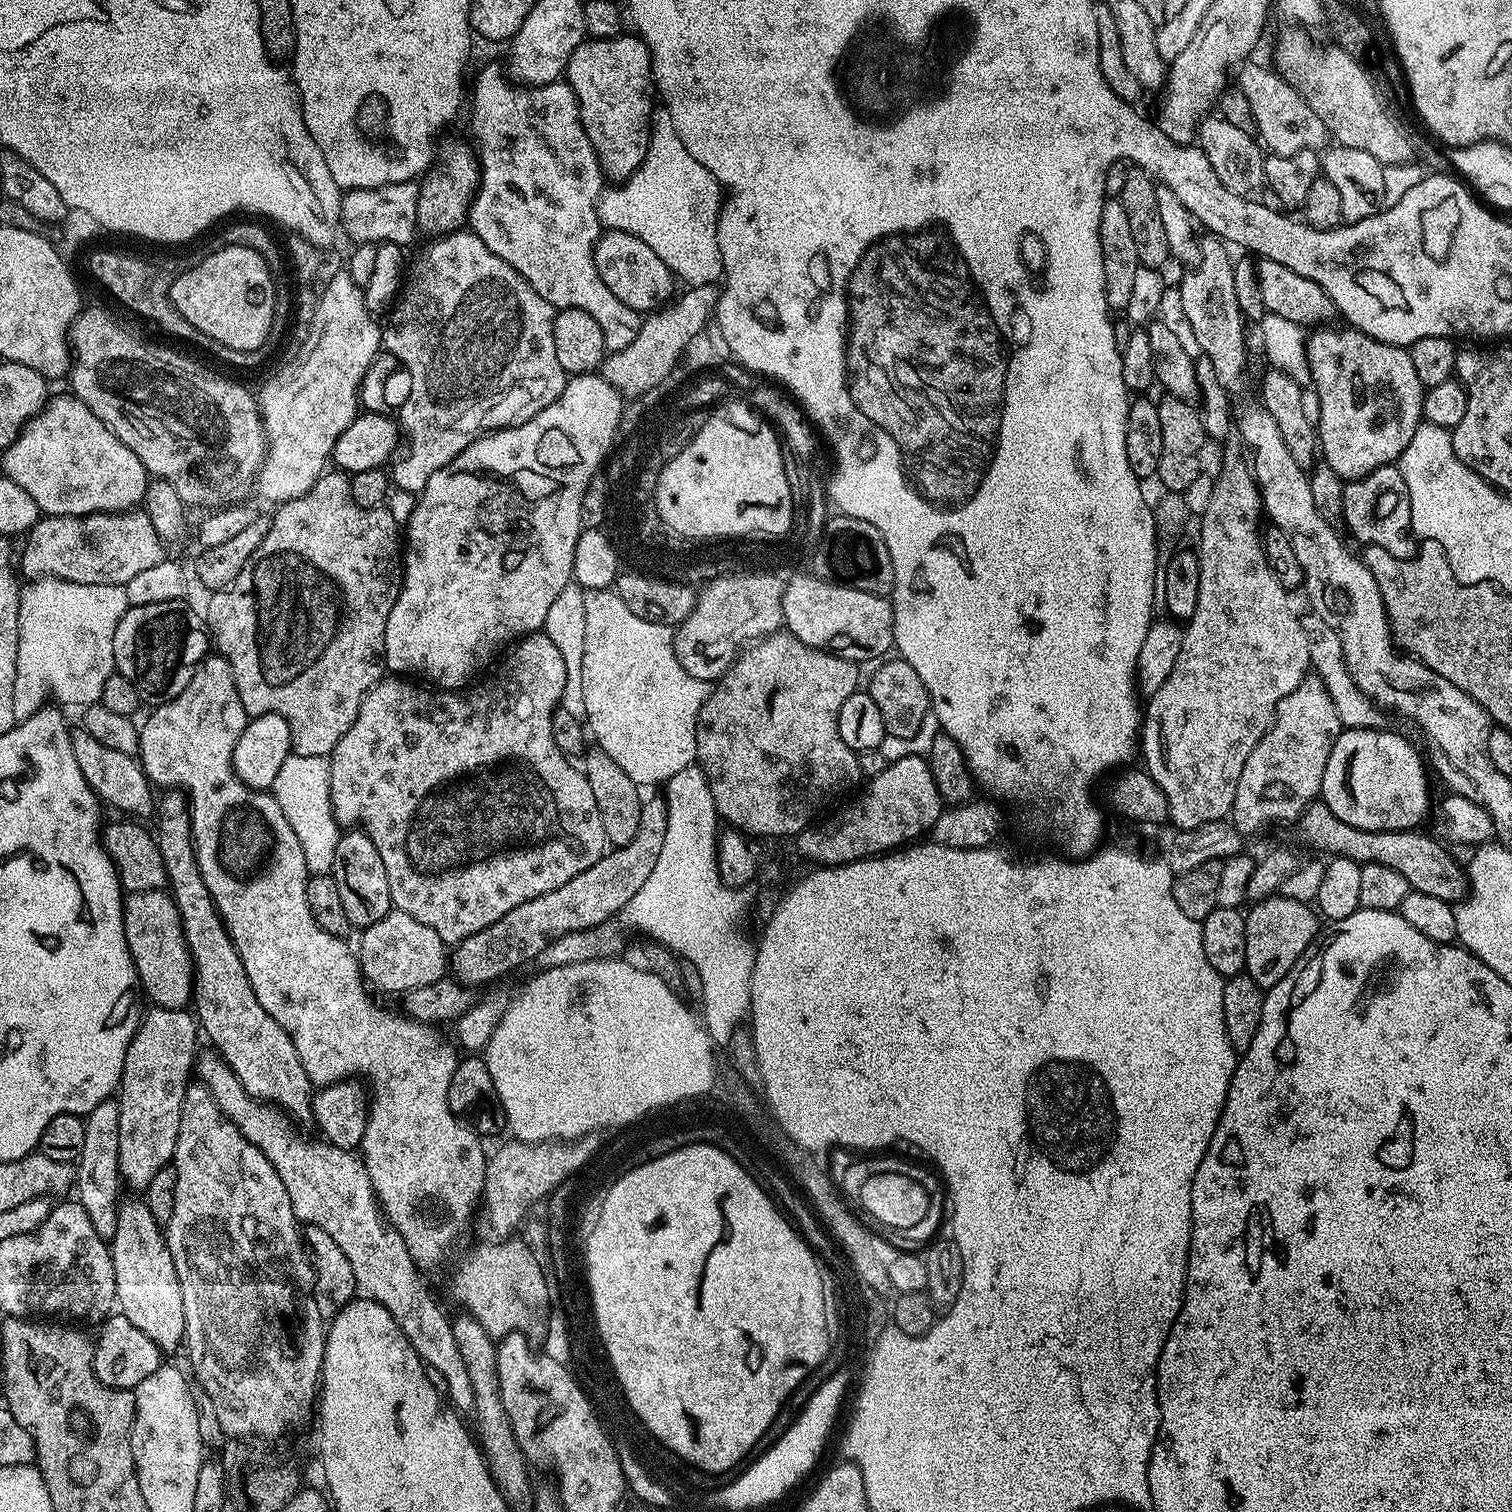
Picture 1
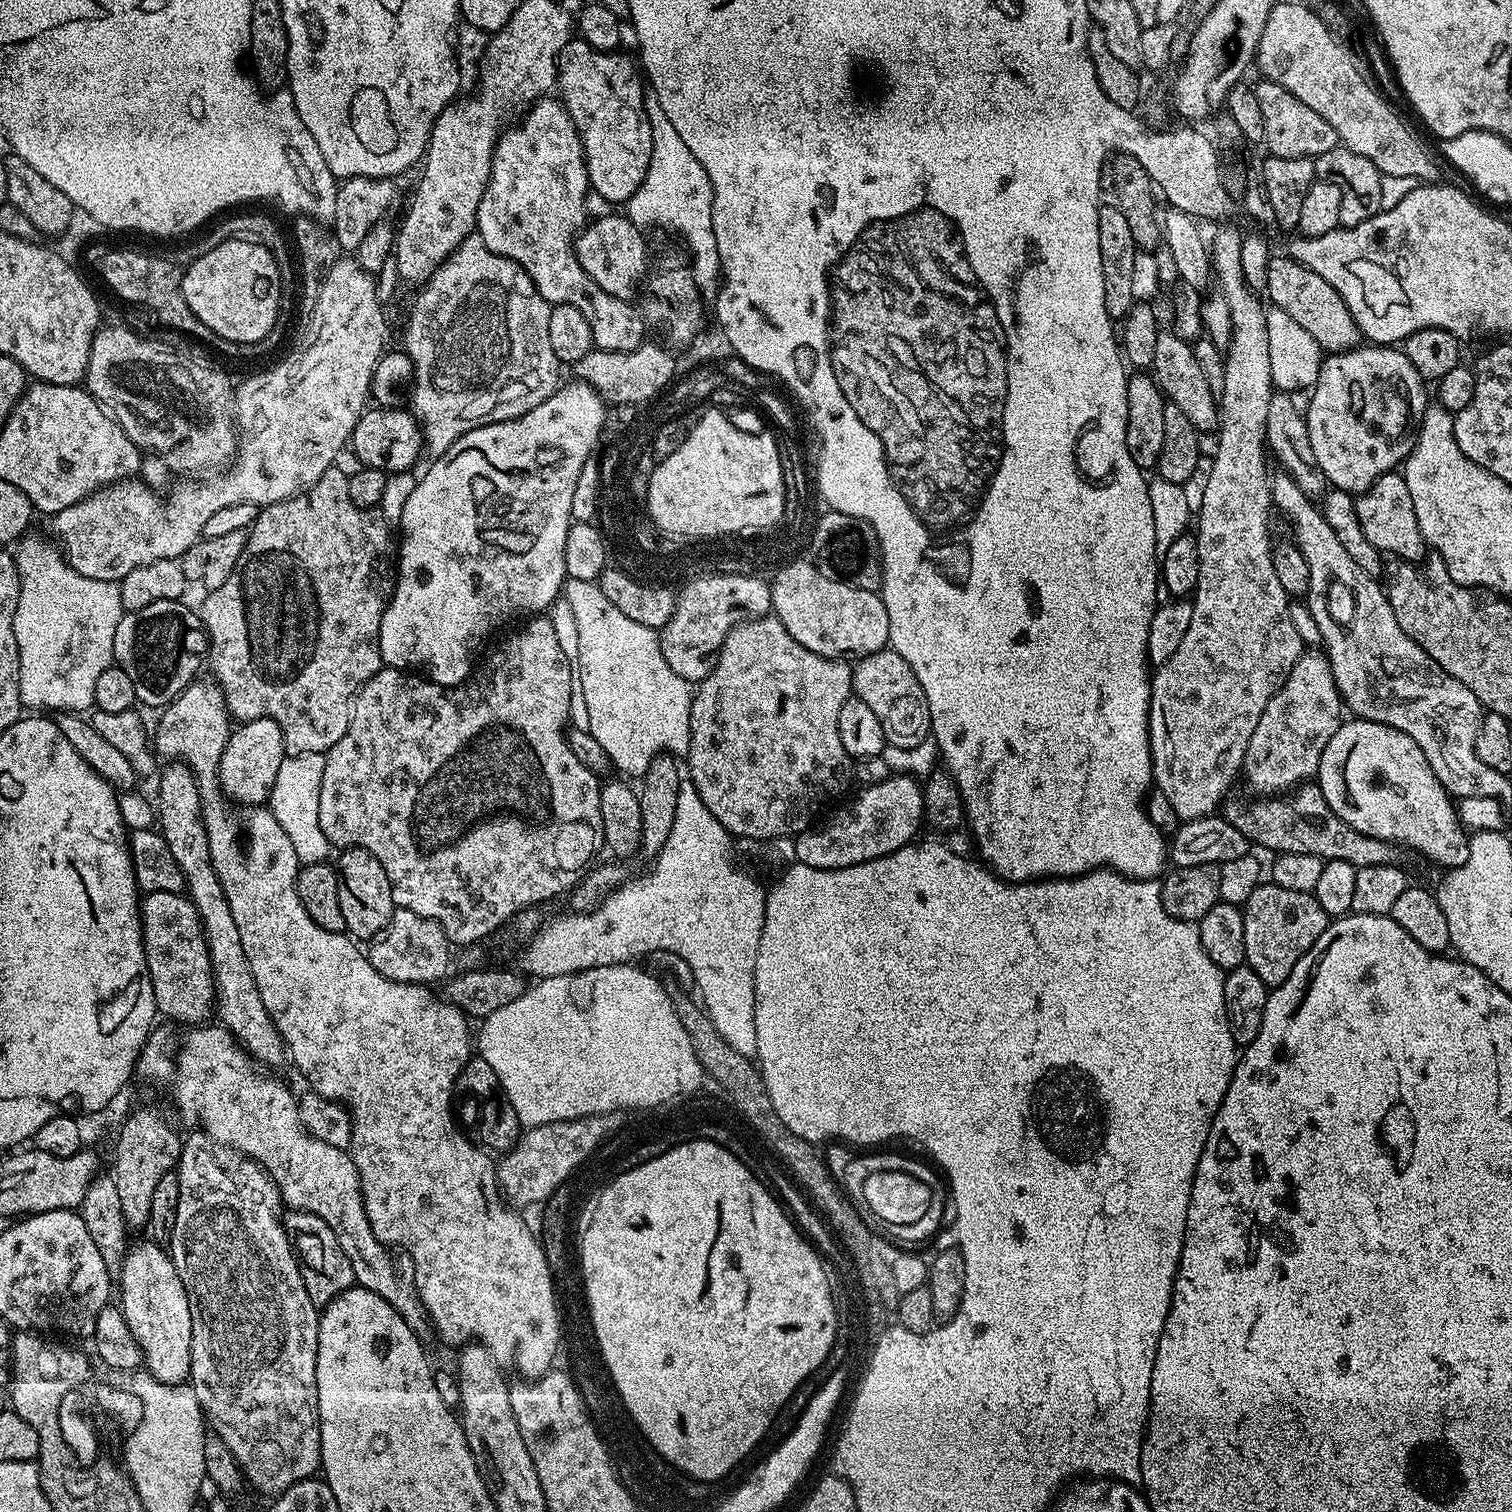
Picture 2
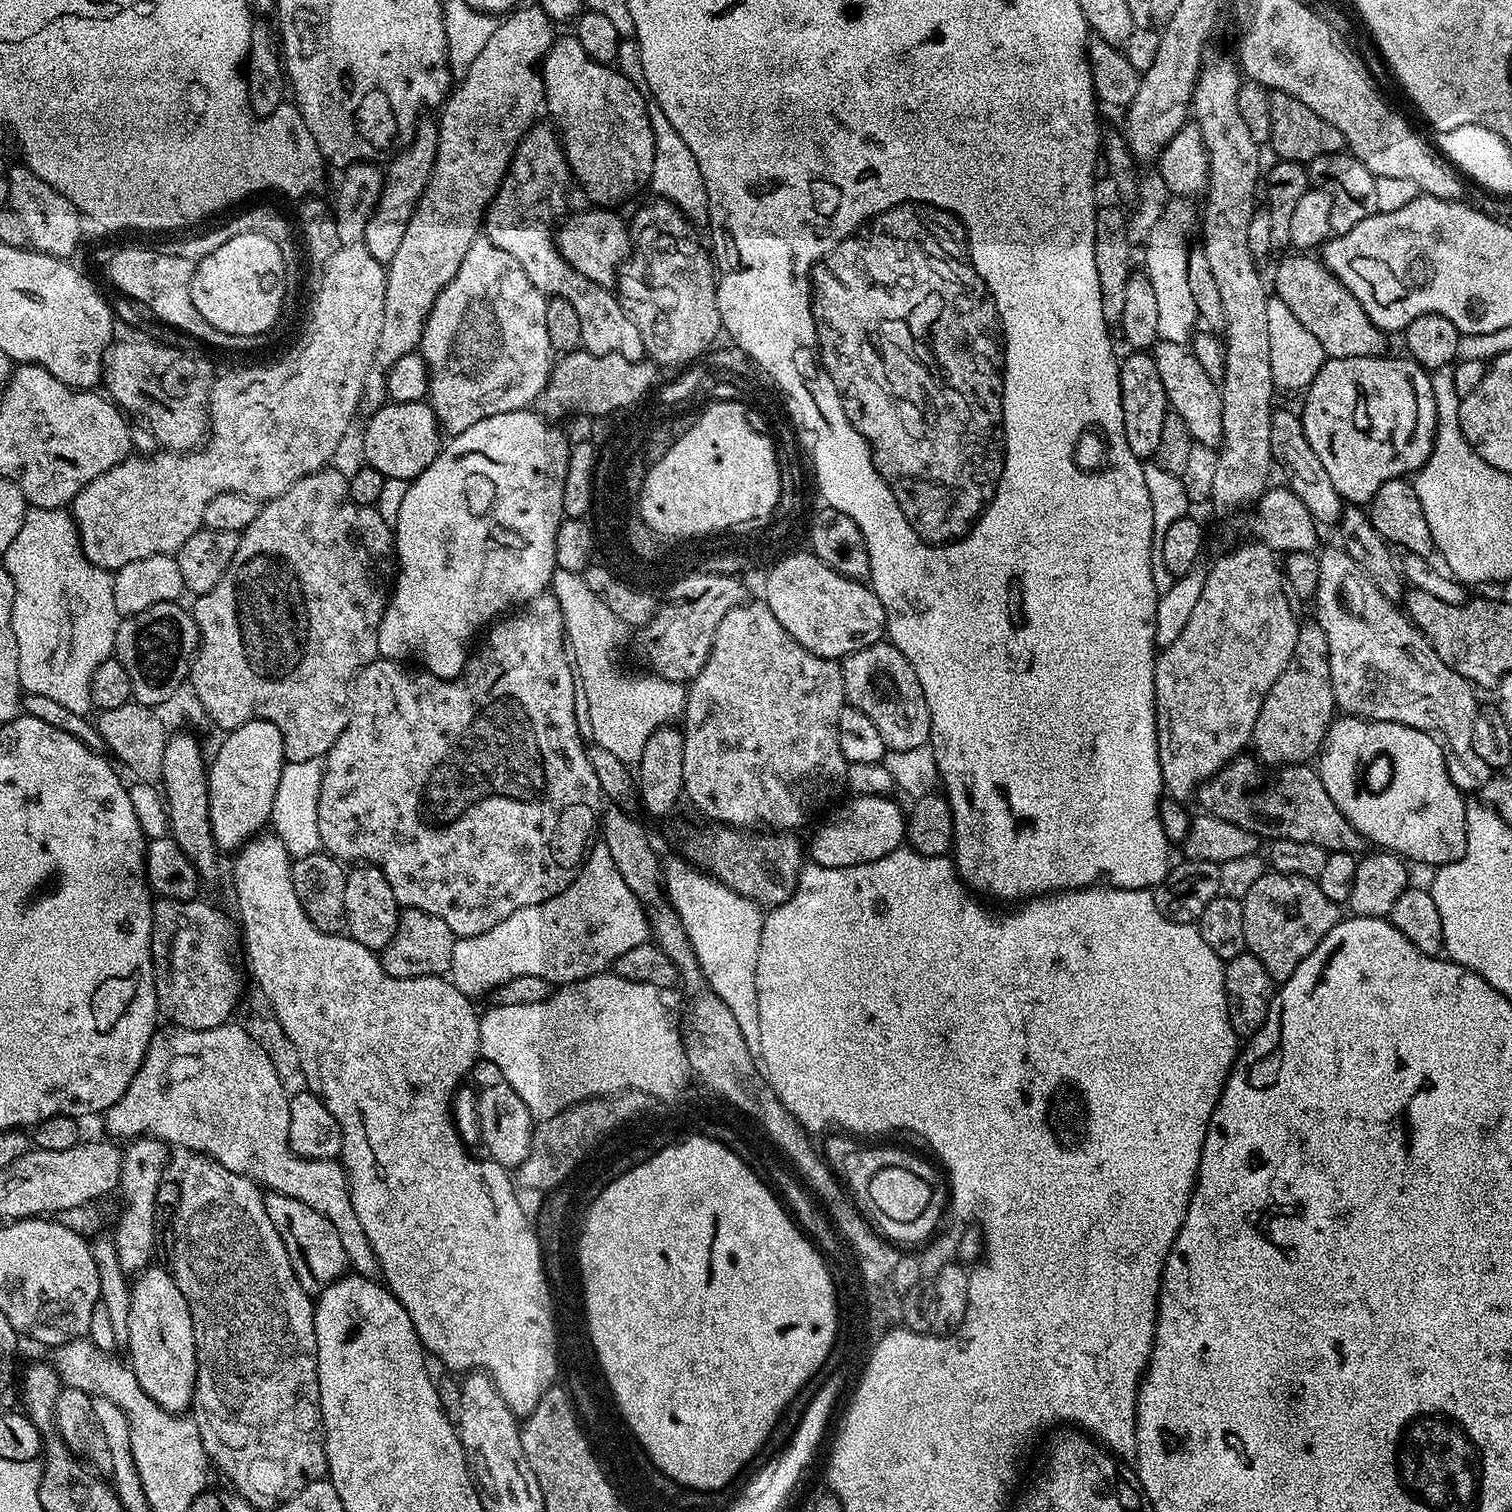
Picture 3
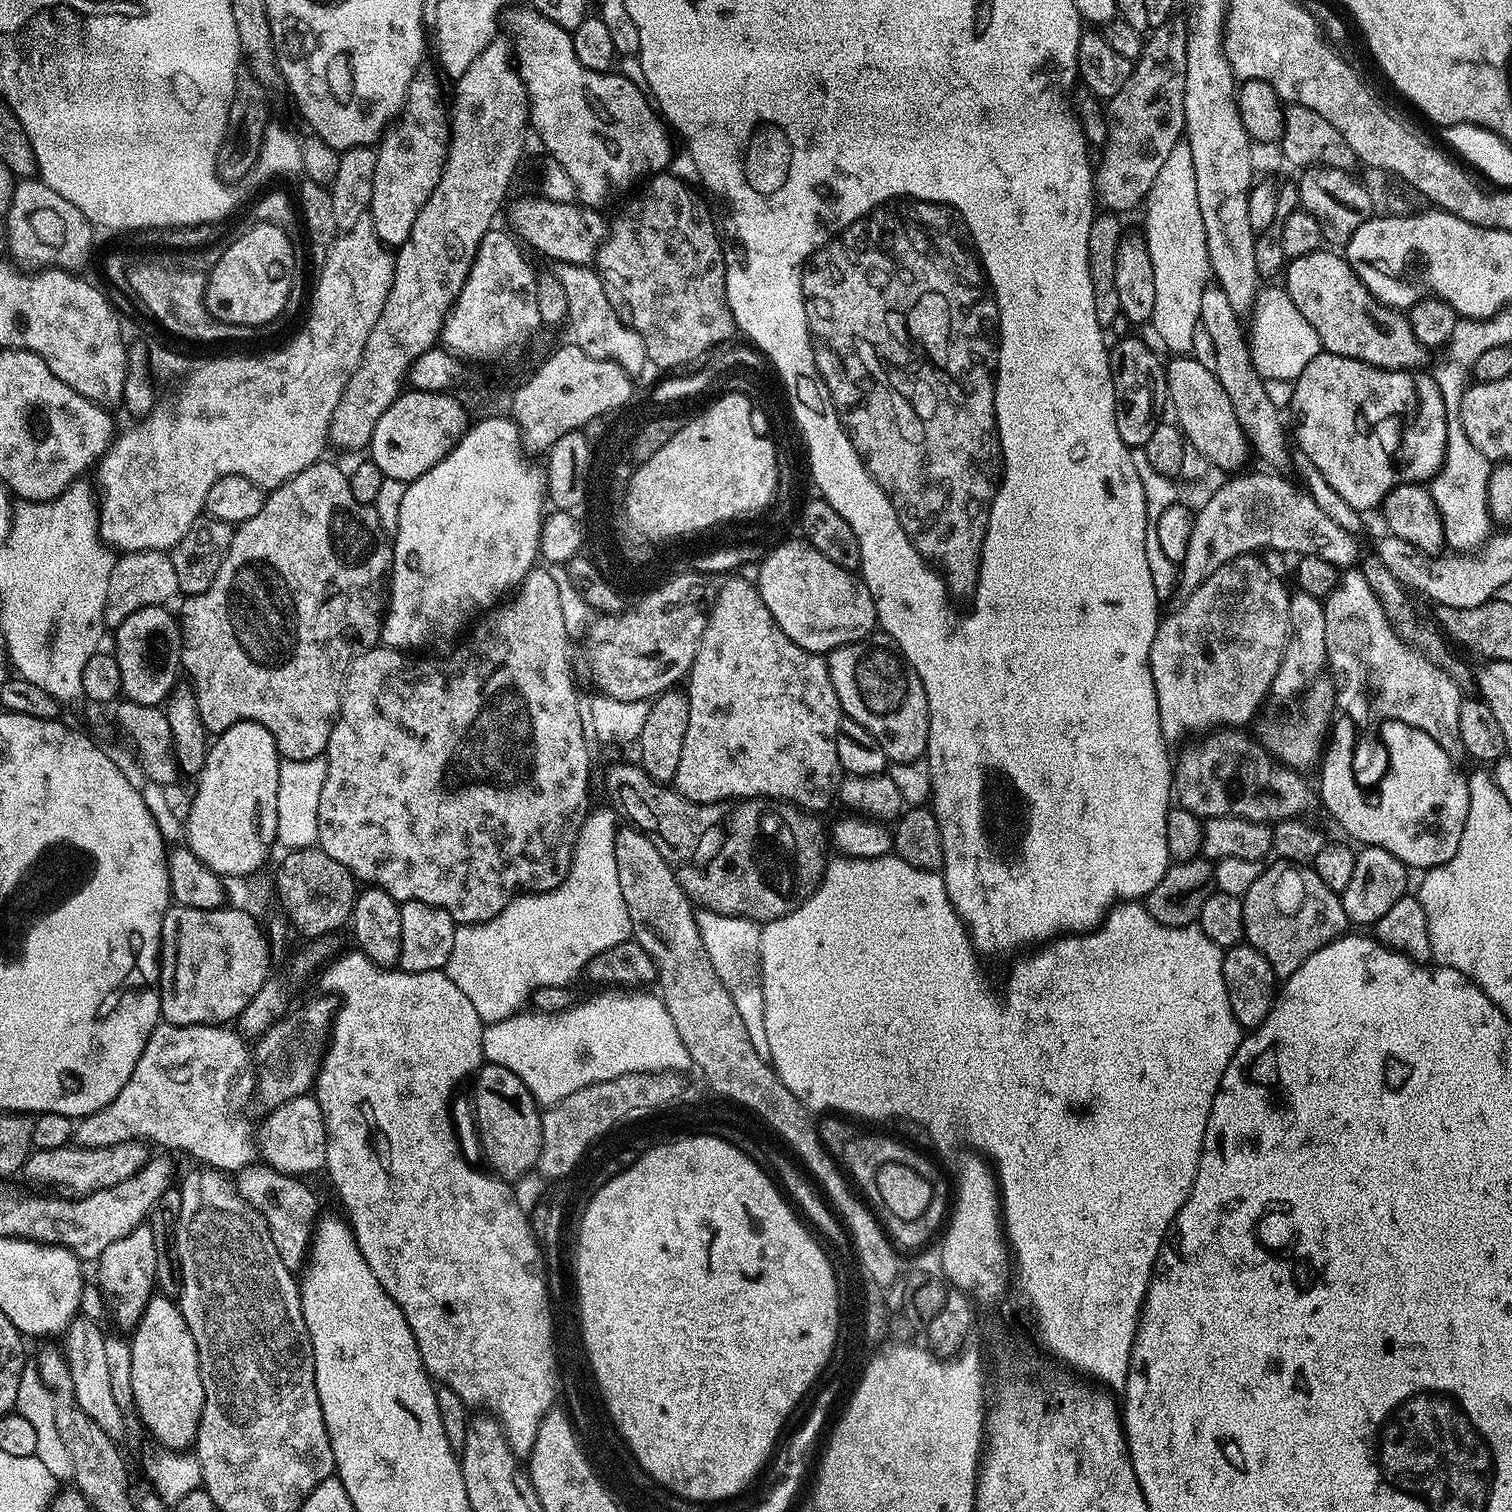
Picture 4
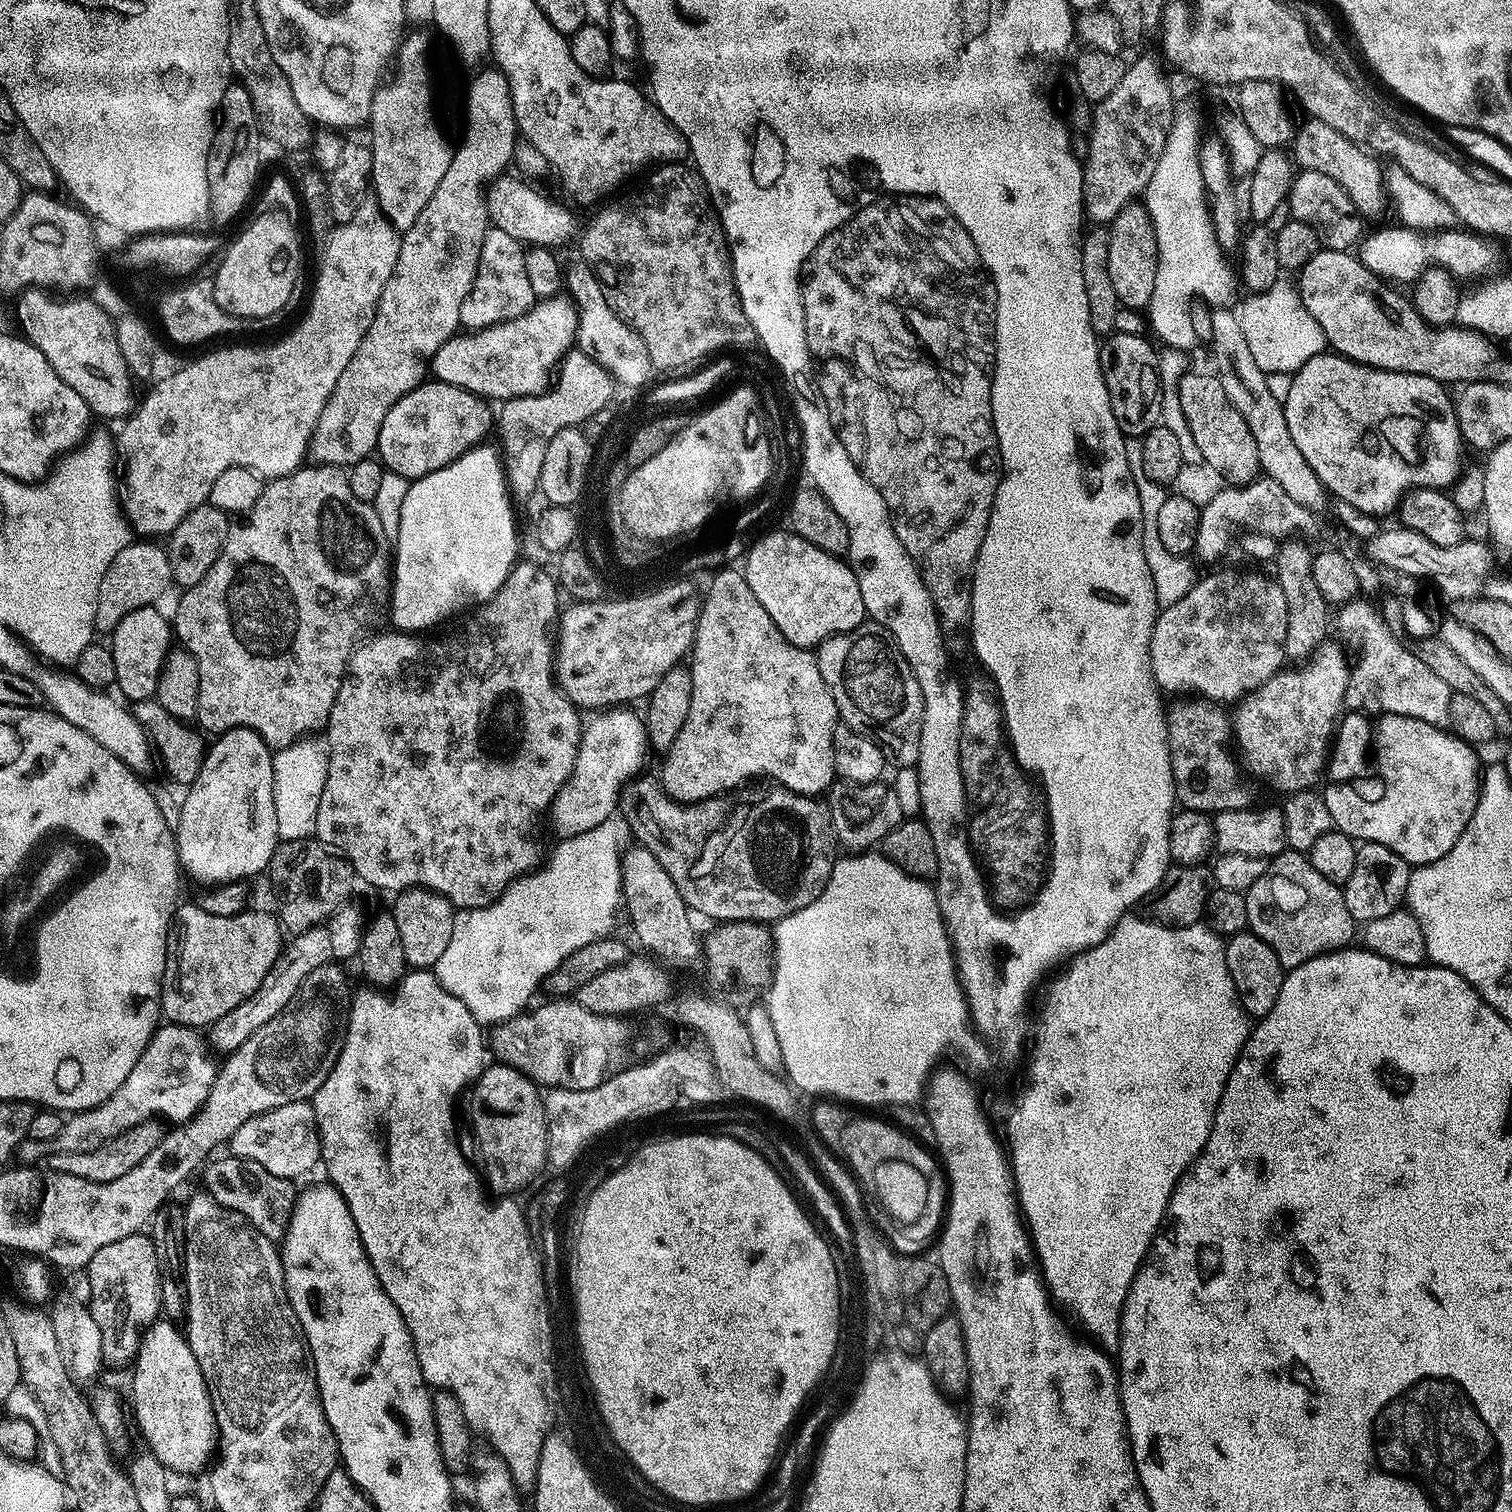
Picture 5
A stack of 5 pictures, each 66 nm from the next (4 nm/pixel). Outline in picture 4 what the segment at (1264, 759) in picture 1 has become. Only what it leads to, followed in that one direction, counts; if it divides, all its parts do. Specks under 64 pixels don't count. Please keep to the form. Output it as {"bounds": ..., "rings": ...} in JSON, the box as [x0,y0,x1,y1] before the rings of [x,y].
{"bounds":[1271,590,1328,700],"rings":[[[1296,590],[1289,595],[1290,630],[1288,649],[1284,652],[1282,662],[1278,666],[1278,674],[1274,674],[1271,695],[1280,700],[1292,700],[1303,697],[1304,693],[1321,679],[1328,662],[1326,650],[1326,614],[1321,597],[1311,596],[1306,591]]]}

